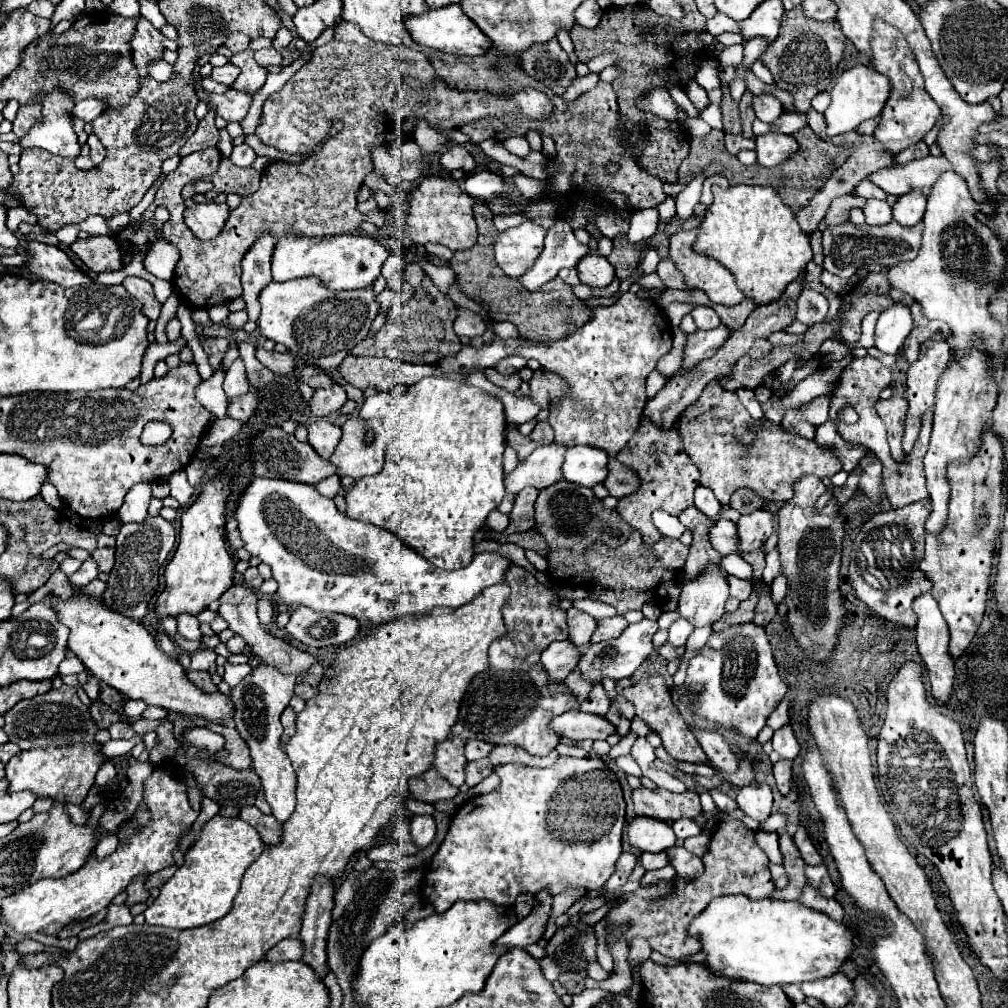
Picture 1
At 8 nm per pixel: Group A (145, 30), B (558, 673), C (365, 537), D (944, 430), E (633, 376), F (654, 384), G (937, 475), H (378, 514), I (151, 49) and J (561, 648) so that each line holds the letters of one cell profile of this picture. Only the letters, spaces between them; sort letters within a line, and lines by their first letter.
A I
B J
C
D G
E
F
H

